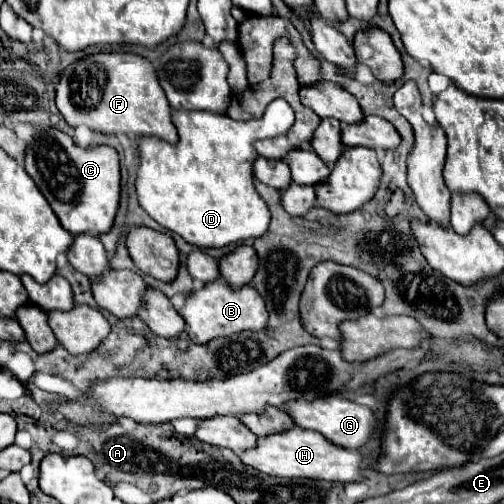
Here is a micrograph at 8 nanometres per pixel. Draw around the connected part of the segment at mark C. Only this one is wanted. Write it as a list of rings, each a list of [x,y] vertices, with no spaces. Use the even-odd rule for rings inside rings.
[[[57,128],[35,130],[33,142],[25,148],[25,170],[47,198],[61,226],[77,236],[91,232],[95,236],[107,232],[119,206],[119,156],[111,146],[77,146],[65,132]]]

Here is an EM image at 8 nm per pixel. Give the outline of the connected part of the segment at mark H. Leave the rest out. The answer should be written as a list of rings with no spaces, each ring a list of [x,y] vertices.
[[[289,428],[279,434],[271,434],[257,440],[255,448],[249,448],[239,454],[241,462],[263,472],[269,476],[281,476],[281,478],[311,478],[311,480],[325,480],[325,482],[357,482],[361,478],[359,474],[359,452],[349,452],[339,446],[331,446],[321,434],[315,434],[313,430],[299,430]]]

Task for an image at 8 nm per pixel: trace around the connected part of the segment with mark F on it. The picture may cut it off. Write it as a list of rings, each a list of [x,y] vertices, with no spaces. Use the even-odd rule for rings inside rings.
[[[99,52],[69,64],[55,84],[57,110],[69,126],[85,124],[97,132],[123,132],[127,136],[157,136],[177,142],[171,106],[159,90],[153,64],[133,52]]]

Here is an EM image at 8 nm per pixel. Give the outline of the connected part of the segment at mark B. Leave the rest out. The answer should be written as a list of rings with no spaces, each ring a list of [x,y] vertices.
[[[223,278],[207,282],[203,288],[191,292],[183,308],[179,308],[179,314],[183,316],[185,330],[195,344],[207,344],[213,338],[231,336],[243,330],[261,330],[267,324],[267,308],[261,294],[251,284],[231,288]]]

